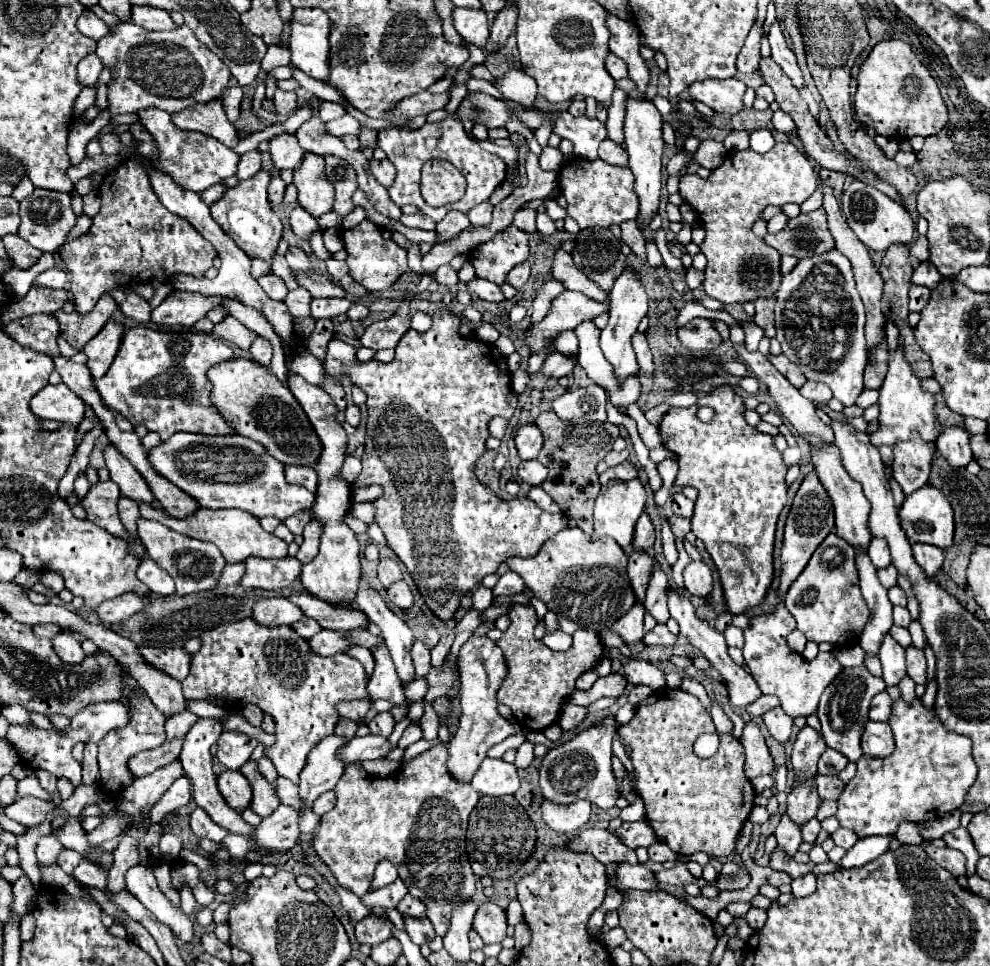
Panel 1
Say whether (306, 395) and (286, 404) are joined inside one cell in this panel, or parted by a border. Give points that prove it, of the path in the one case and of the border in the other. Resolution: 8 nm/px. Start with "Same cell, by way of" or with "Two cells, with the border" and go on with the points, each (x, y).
Two cells, with the border (287, 384), (290, 392), (300, 403), (304, 414), (308, 417), (309, 423), (312, 425), (317, 439), (320, 441), (321, 449)

